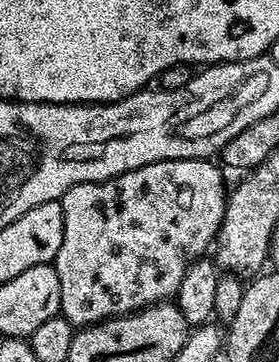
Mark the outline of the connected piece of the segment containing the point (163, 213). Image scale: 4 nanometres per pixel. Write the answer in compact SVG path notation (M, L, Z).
M177 158L176 160L153 162L103 182L76 184L60 199L64 212L64 240L60 244L60 252L56 252L52 265L60 280L61 317L69 320L74 327L81 328L96 325L98 322L109 320L109 318L132 314L158 303L165 303L177 295L180 282L184 280L184 272L188 272L190 265L197 262L215 245L218 229L222 226L222 217L226 211L228 185L226 186L225 180L222 179L221 172L223 173L223 171L217 165L214 167L212 163L213 161L204 158Z

